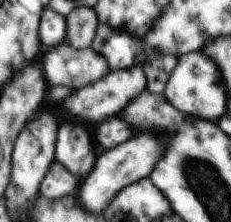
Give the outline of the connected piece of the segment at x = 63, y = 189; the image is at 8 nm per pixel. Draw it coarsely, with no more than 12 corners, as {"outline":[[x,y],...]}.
{"outline":[[54,161],[39,187],[49,198],[76,196],[82,181]]}

